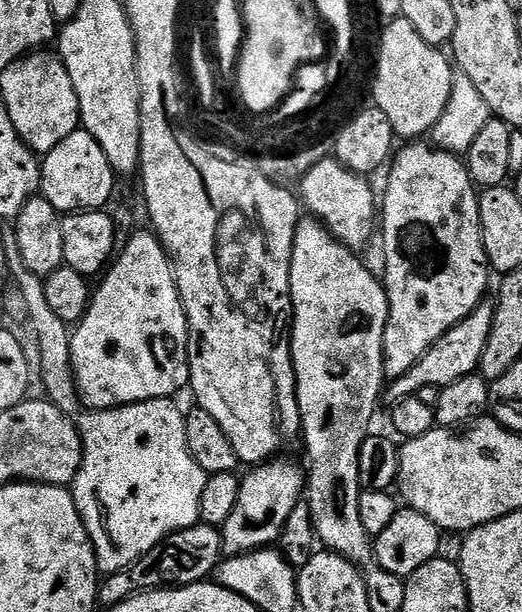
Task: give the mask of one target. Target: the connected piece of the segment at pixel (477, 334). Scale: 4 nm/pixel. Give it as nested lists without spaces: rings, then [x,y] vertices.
[[[482,302],[445,336],[438,338],[438,342],[434,342],[431,350],[409,372],[387,385],[386,396],[389,396],[389,401],[395,402],[407,396],[414,396],[422,386],[438,386],[442,389],[450,382],[458,382],[458,378],[473,375],[479,369],[482,350],[486,350],[495,313],[495,307],[491,303]]]

